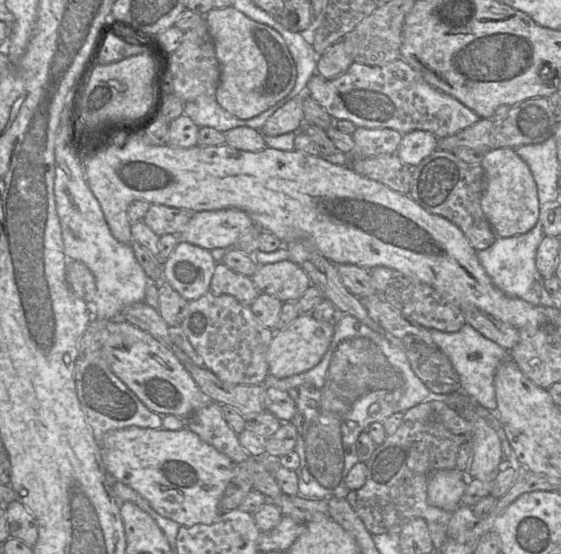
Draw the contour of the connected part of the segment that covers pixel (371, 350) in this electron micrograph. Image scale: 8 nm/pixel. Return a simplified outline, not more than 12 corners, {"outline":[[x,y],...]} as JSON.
{"outline":[[350,314],[295,401],[299,494],[346,498],[372,423],[427,400],[401,342]]}

